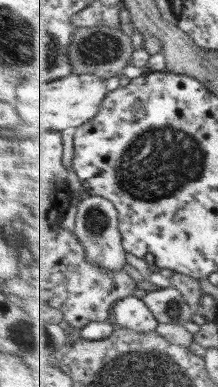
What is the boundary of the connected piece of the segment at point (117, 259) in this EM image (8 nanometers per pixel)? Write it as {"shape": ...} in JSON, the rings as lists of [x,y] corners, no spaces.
{"shape":[[[89,195],[84,200],[79,200],[77,205],[73,204],[70,212],[70,223],[73,225],[73,231],[79,243],[87,251],[87,261],[114,272],[123,271],[123,267],[127,264],[125,261],[127,253],[120,233],[118,213],[116,205],[110,199],[100,195]]]}

